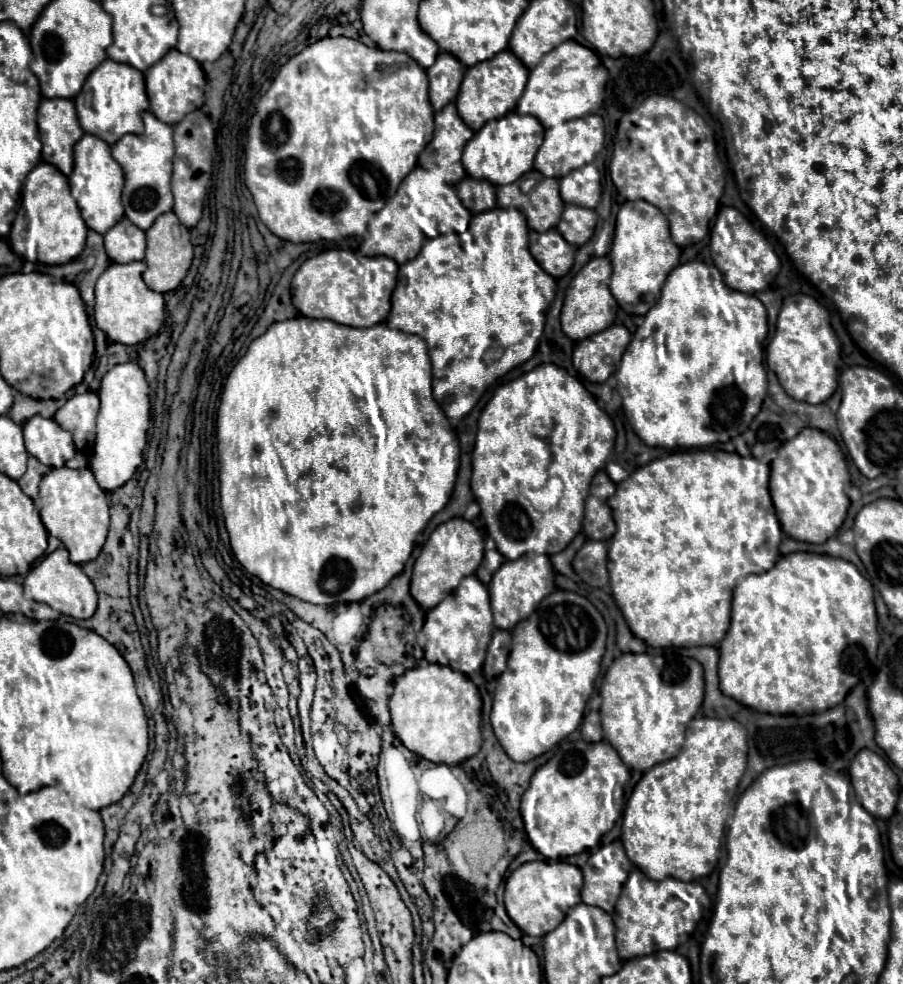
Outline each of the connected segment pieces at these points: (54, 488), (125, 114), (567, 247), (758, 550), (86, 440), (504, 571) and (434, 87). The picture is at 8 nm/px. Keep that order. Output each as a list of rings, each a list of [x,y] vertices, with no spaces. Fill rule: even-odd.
[[[52,469],[48,475],[42,477],[40,495],[38,495],[38,511],[40,519],[50,535],[60,539],[70,553],[70,561],[76,565],[88,563],[98,557],[108,525],[108,499],[106,493],[98,487],[90,469]]]
[[[106,59],[90,73],[82,93],[74,99],[74,105],[80,119],[80,127],[86,133],[104,139],[108,145],[114,145],[126,133],[142,133],[144,131],[142,111],[148,109],[144,73],[126,63]]]
[[[544,231],[544,233],[530,233],[530,253],[538,261],[538,265],[552,277],[564,277],[572,263],[576,247],[566,243],[566,239],[556,231]]]
[[[696,449],[696,451],[672,453],[664,459],[654,459],[652,463],[639,467],[638,471],[634,471],[626,481],[616,485],[616,493],[608,501],[616,521],[616,533],[610,539],[610,547],[608,547],[608,573],[610,573],[612,597],[620,607],[628,627],[638,639],[646,641],[650,647],[696,647],[696,645],[716,647],[722,641],[722,637],[730,627],[730,603],[732,603],[730,599],[736,581],[750,573],[764,573],[772,569],[780,555],[778,547],[783,531],[768,493],[768,475],[770,475],[770,467],[751,455],[742,457],[738,453],[726,453],[718,449],[716,451]]]
[[[88,391],[82,395],[70,397],[54,415],[54,421],[72,433],[74,445],[84,455],[90,455],[94,439],[96,439],[96,415],[98,415],[100,399],[96,393]]]
[[[528,555],[520,557],[516,561],[506,561],[502,567],[494,573],[488,591],[490,591],[490,605],[494,613],[494,625],[498,629],[512,631],[516,623],[522,619],[528,619],[532,611],[538,607],[538,603],[554,591],[554,567],[550,563],[548,555]]]
[[[440,53],[436,63],[426,69],[430,81],[430,103],[434,111],[440,111],[446,103],[452,103],[458,95],[458,87],[462,83],[464,65],[458,63],[450,53]]]

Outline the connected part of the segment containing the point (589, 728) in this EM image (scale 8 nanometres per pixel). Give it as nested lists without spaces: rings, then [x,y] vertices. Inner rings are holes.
[[[590,711],[586,717],[584,717],[584,723],[582,723],[582,739],[584,741],[602,741],[602,727],[600,727],[600,715],[598,711]]]

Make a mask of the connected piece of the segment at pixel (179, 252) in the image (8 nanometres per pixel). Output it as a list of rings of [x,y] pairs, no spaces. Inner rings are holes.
[[[170,211],[170,213],[164,213],[156,219],[156,223],[146,231],[146,265],[148,269],[144,271],[144,283],[152,289],[152,291],[158,291],[158,293],[166,293],[166,291],[172,291],[176,289],[182,279],[186,277],[188,269],[190,269],[190,263],[192,263],[192,243],[190,243],[190,231],[178,221],[178,217]]]

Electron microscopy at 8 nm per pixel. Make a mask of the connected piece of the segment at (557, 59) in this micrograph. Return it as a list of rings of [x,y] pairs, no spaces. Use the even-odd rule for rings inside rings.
[[[566,41],[546,53],[538,67],[530,71],[526,91],[518,101],[518,113],[536,117],[546,129],[570,119],[580,119],[600,107],[606,81],[608,69],[602,65],[598,55],[576,41]]]

